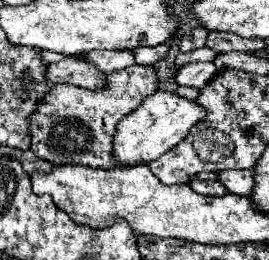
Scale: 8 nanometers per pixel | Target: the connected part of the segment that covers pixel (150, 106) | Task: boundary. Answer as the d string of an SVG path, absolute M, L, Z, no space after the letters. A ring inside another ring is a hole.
M157 91L149 95L135 111L131 111L127 117L119 121L117 133L115 133L115 159L125 165L137 165L139 161L153 161L161 157L165 151L175 147L179 141L183 141L189 133L189 129L203 119L205 111L195 101L183 99L177 93L169 91Z

